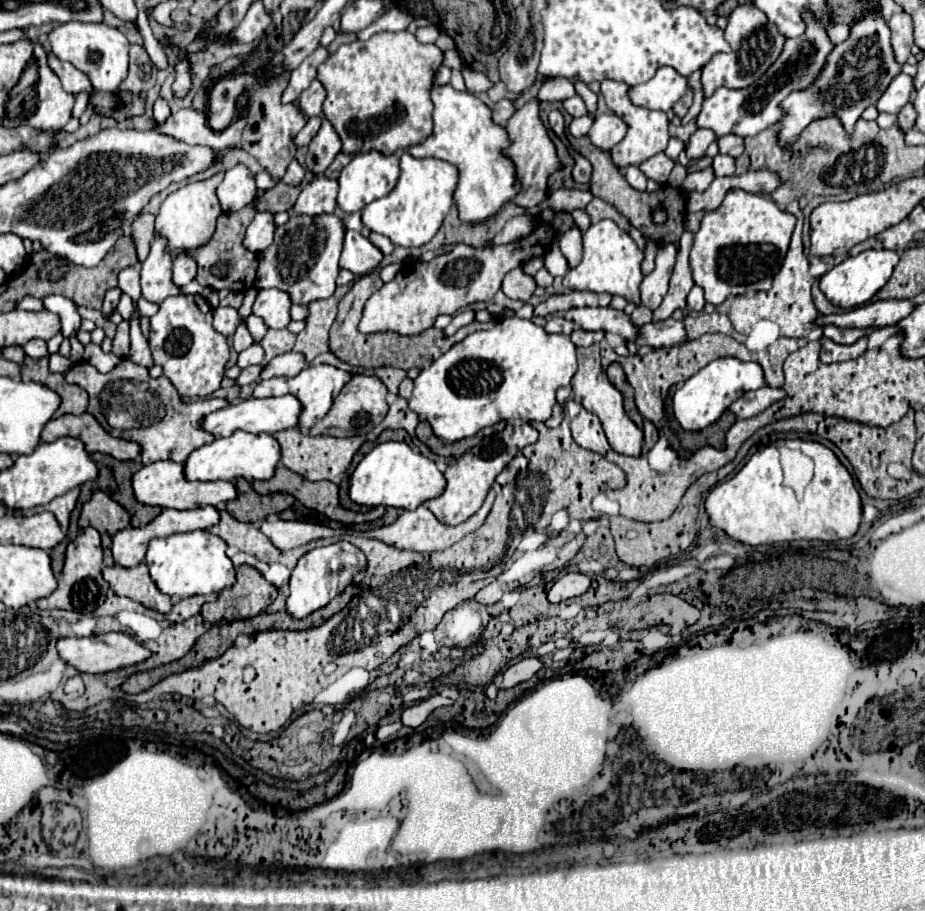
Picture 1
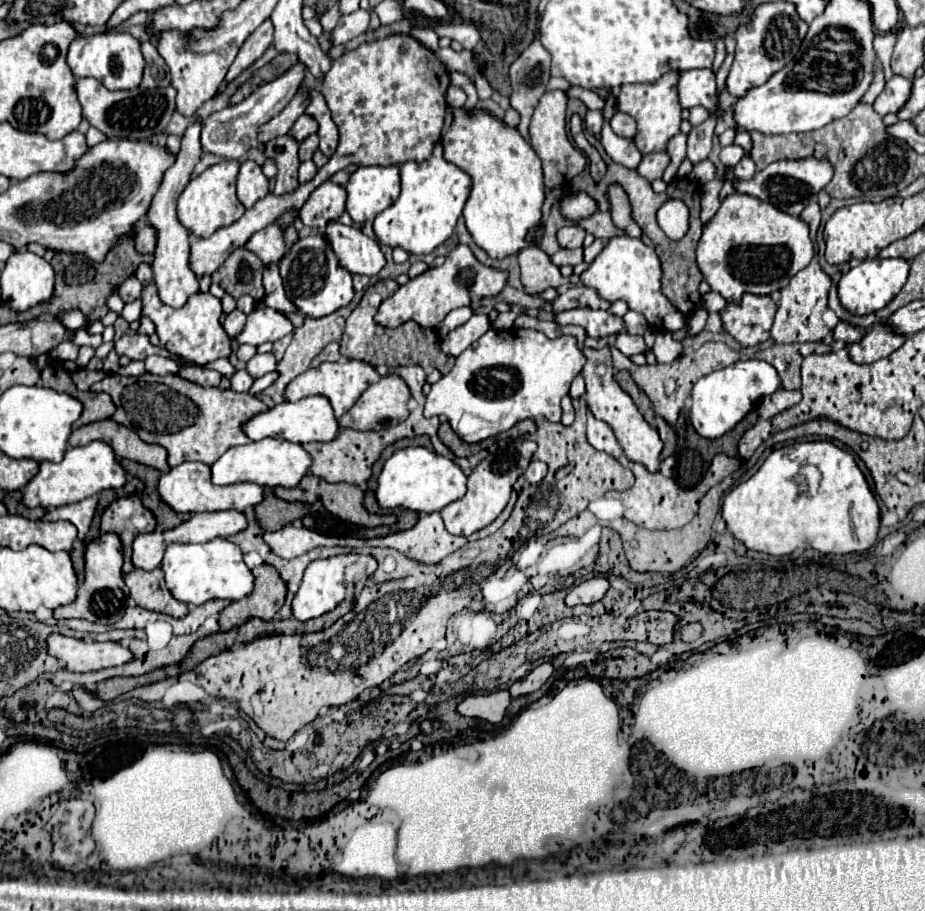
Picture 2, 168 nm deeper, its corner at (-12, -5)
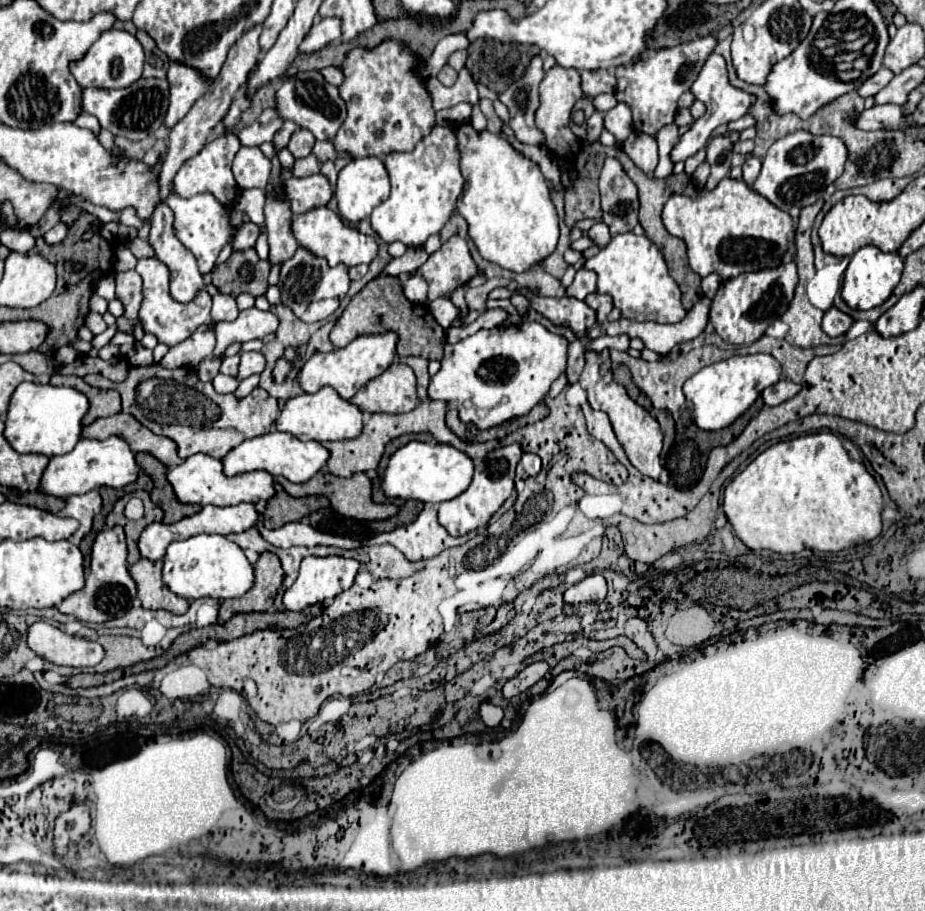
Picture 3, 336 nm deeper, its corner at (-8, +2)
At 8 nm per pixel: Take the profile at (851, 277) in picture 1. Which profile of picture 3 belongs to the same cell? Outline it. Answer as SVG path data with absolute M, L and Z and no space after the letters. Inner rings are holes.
M865 245L851 257L851 263L843 277L841 297L851 309L873 309L877 305L883 305L893 293L895 285L899 283L901 271L903 271L903 261L897 253L885 253L875 245Z

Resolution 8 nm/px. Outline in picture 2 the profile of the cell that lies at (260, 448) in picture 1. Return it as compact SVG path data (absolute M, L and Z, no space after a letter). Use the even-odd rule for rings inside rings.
M263 438L259 442L249 442L243 446L229 448L217 462L211 464L211 482L213 484L237 484L237 482L255 482L259 486L283 486L293 488L309 472L311 456L303 450L301 444L293 444L277 438Z

